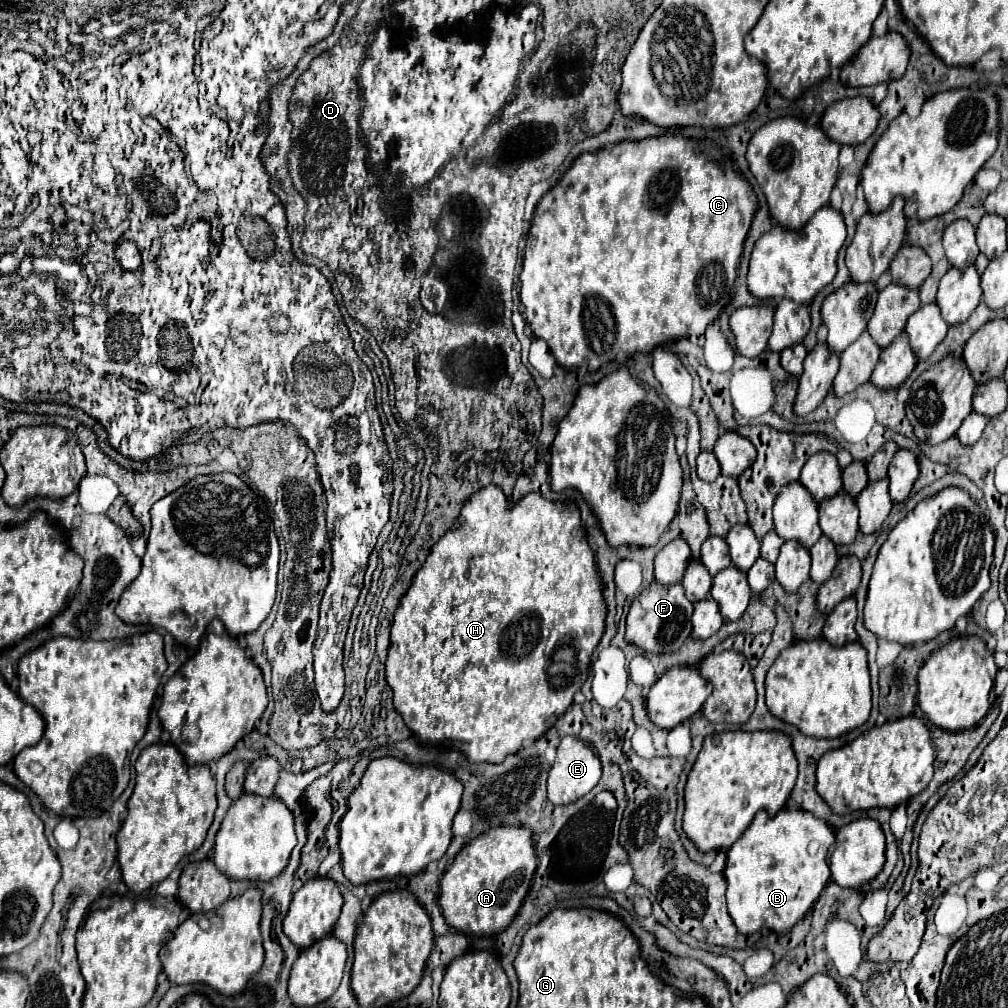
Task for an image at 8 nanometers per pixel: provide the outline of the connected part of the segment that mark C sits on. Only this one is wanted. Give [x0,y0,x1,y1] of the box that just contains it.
[520,134,754,370]

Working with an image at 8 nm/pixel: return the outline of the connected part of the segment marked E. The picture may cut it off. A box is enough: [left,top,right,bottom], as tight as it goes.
[548,736,602,804]

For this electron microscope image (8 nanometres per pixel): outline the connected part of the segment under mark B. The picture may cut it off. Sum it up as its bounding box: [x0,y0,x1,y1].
[724,808,836,934]

